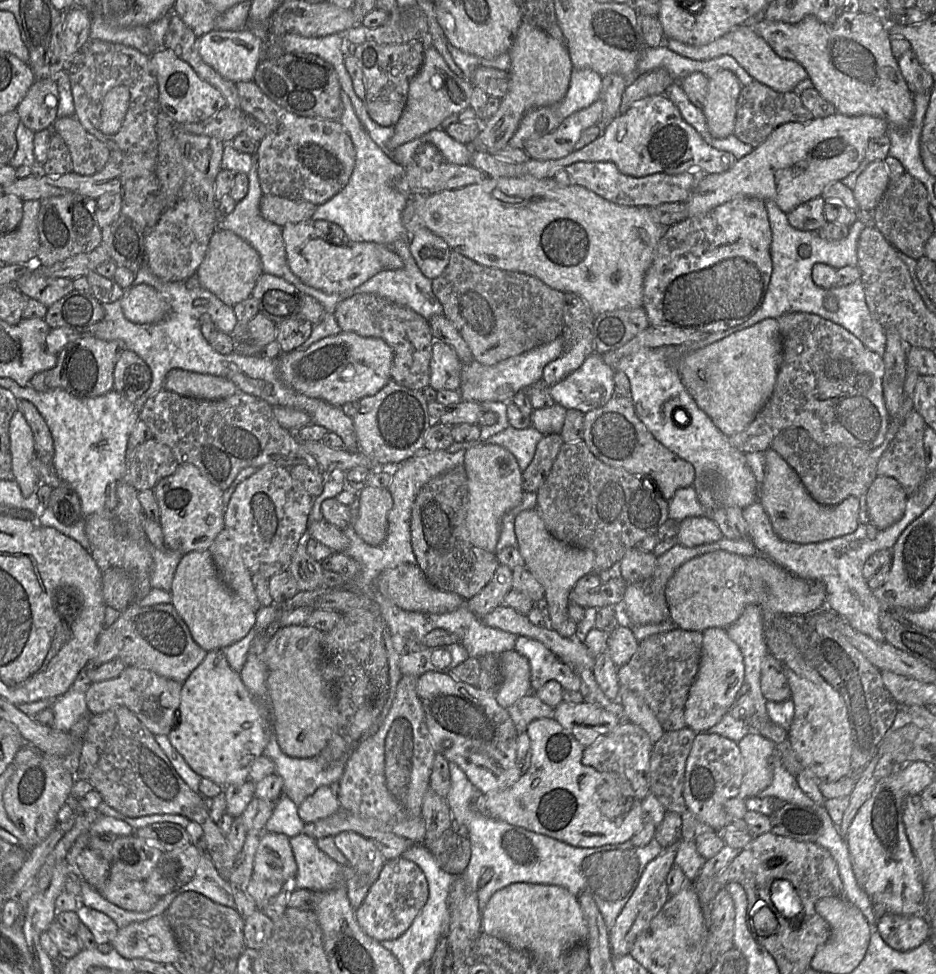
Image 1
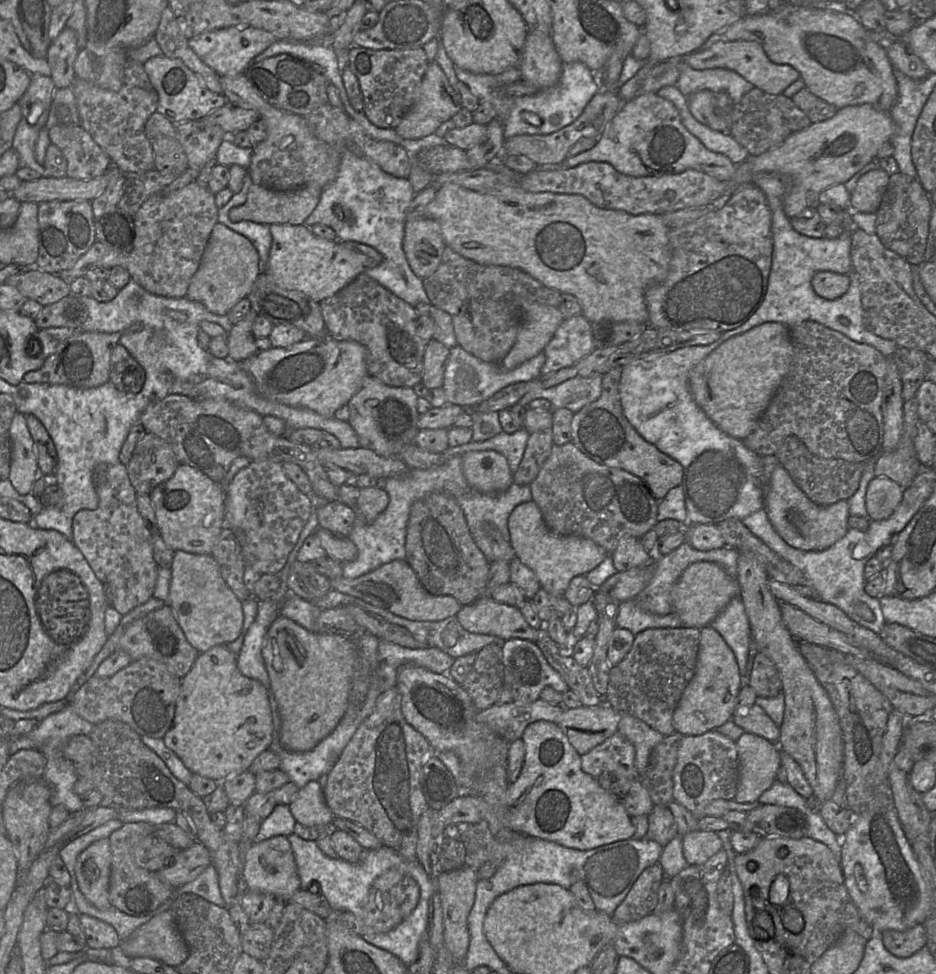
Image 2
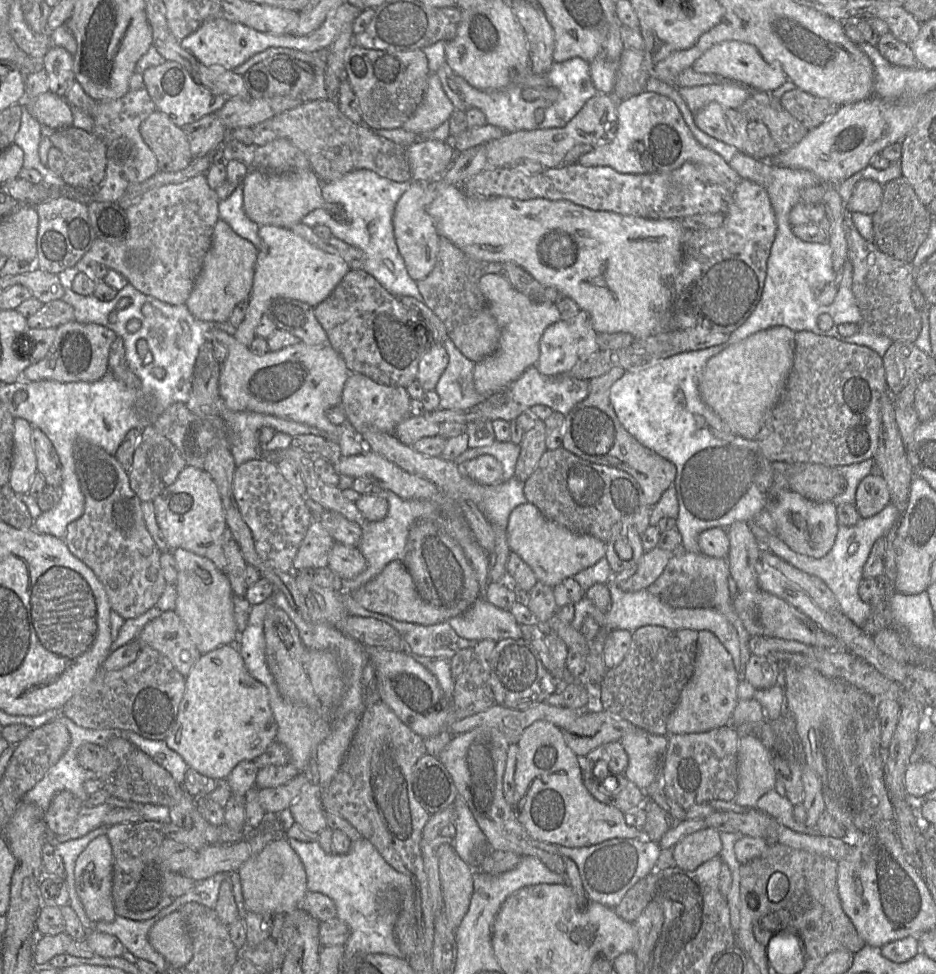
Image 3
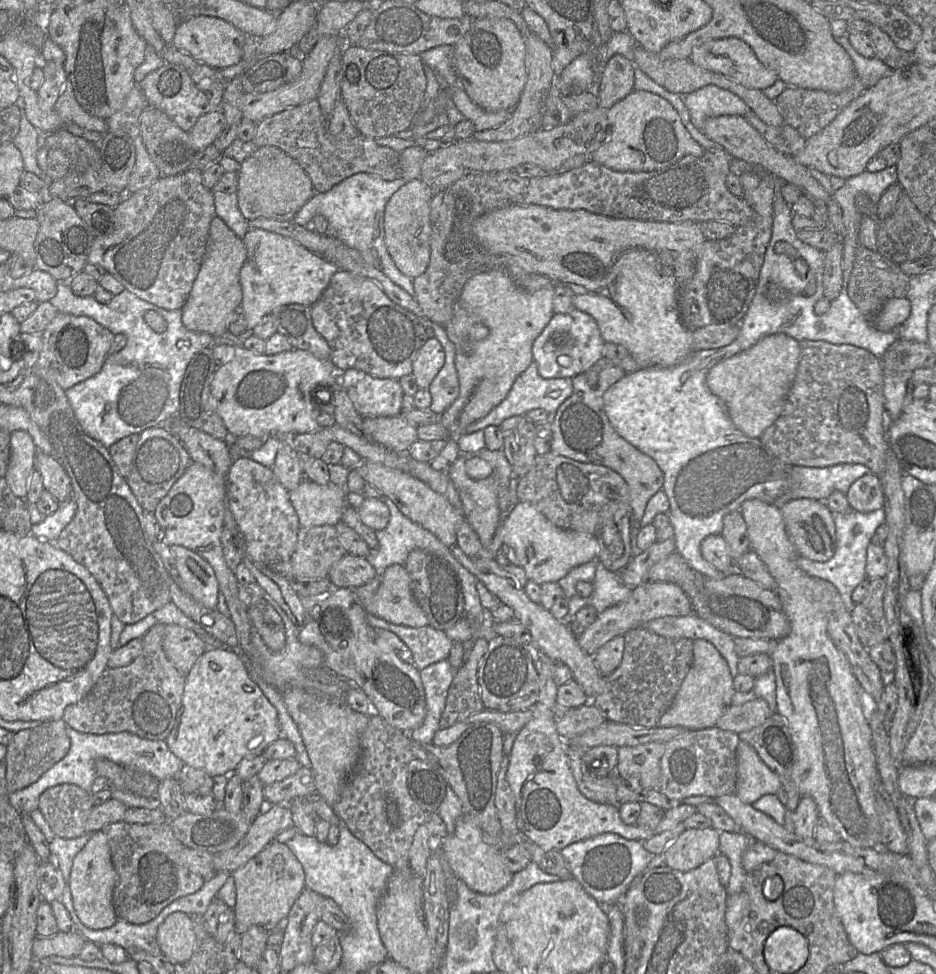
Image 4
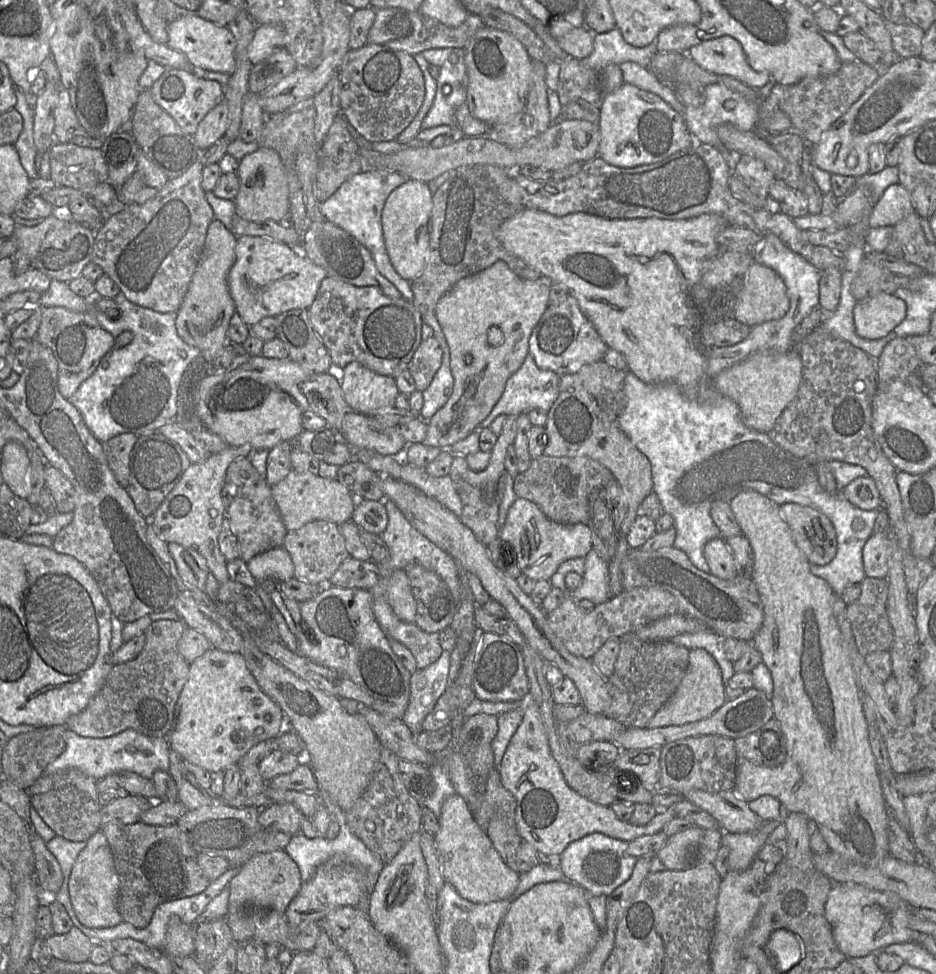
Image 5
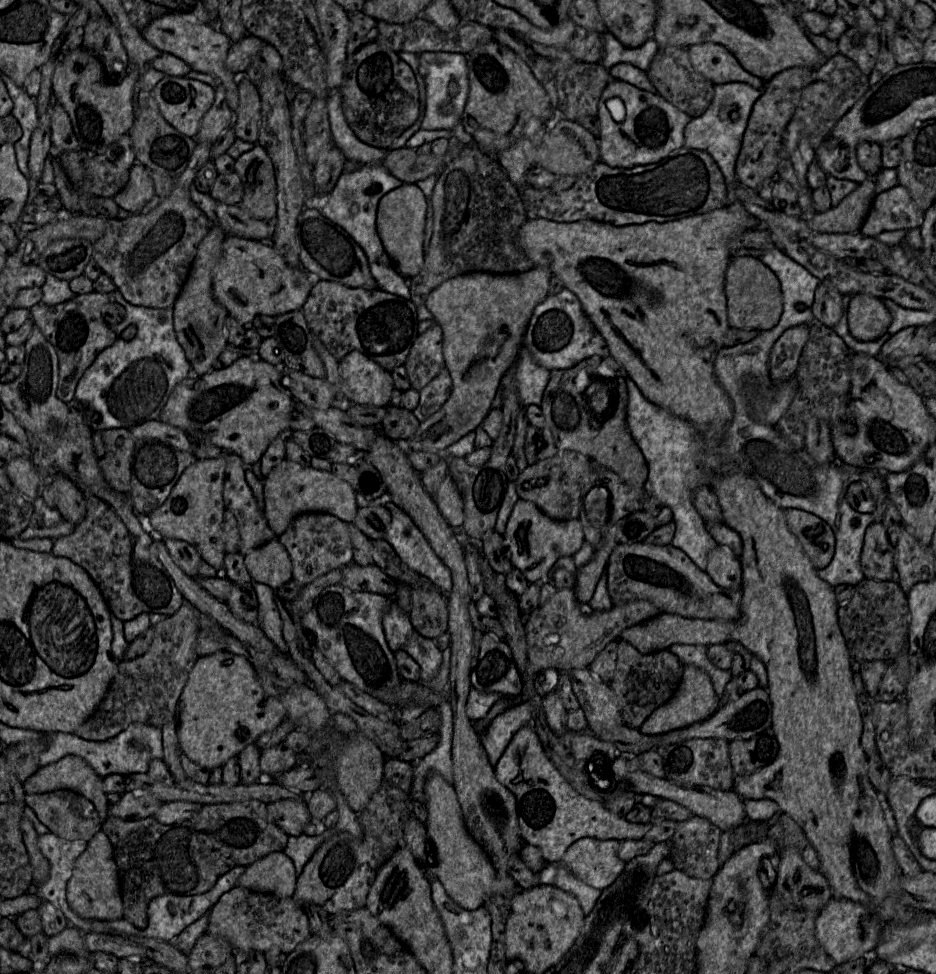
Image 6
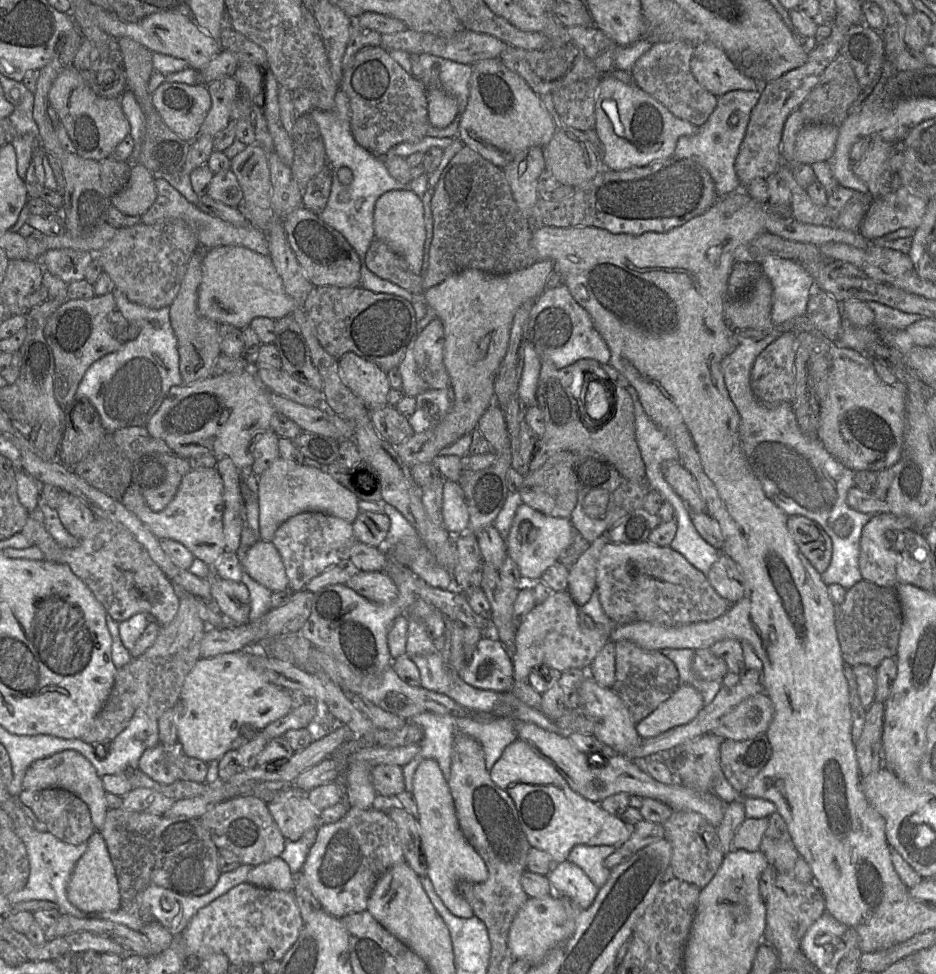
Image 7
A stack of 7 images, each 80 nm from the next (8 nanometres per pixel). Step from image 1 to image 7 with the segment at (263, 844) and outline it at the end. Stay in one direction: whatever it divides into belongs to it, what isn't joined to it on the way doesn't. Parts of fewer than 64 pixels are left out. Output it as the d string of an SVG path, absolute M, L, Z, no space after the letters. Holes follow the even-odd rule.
M278 856L253 866L248 873L247 883L260 888L291 892L294 888L294 875L289 865Z

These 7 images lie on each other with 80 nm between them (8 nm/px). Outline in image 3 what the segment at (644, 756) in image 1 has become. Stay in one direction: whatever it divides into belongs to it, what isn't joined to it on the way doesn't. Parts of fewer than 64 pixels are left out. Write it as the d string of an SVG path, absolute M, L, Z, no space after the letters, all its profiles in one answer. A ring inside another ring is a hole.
M614 741L598 746L588 754L580 756L579 761L581 768L591 768L591 773L598 761L604 761L612 774L621 775L627 768L628 756L620 741Z

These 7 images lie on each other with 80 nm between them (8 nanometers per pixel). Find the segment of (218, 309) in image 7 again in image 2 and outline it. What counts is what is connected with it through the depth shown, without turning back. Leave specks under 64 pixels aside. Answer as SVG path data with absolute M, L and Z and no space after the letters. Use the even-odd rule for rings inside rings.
M271 224L272 245L265 273L277 285L300 291L320 303L334 296L367 270L368 257L343 247L340 241L316 236L306 225ZM251 308L247 315L233 325L227 337L228 357L235 361L244 361L255 354L255 338L252 327L258 313Z

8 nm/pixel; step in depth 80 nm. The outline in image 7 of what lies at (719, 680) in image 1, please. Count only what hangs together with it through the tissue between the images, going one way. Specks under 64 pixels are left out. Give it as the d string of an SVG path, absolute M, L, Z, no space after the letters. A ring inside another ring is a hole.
M680 685L673 695L635 724L640 738L658 736L694 719L704 707L701 693L691 685Z

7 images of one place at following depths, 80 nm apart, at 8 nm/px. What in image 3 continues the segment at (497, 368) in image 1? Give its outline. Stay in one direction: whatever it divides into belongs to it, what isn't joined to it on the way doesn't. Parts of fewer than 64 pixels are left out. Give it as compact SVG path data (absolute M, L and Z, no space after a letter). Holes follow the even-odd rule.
M450 337L442 345L449 355L449 363L434 390L440 397L439 409L462 410L484 401L474 385L476 363L466 358Z

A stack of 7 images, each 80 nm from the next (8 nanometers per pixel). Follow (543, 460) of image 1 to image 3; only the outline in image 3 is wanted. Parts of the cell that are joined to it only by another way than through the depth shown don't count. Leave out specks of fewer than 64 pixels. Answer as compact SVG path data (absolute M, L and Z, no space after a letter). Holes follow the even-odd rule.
M538 420L531 430L525 432L520 446L521 452L517 460L515 477L525 483L547 451L545 422Z

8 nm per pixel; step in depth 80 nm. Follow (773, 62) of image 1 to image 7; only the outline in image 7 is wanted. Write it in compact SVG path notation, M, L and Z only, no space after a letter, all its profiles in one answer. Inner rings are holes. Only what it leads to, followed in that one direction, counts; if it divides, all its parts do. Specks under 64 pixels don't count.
M694 43L690 69L698 83L715 96L733 90L760 90L754 78L743 74L725 51L713 43Z

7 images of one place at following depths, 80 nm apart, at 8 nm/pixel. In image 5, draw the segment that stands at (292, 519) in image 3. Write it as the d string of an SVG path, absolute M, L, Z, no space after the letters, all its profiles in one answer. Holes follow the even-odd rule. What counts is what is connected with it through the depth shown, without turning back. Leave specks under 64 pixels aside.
M247 457L237 458L226 471L222 490L225 516L230 520L232 530L238 538L240 558L246 563L262 552L283 546L288 533L271 487Z

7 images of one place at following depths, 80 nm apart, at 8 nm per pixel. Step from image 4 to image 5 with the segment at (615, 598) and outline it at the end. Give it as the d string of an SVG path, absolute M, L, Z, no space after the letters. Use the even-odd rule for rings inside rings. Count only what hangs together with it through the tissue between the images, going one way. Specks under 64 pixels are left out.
M592 548L585 559L585 573L579 588L571 591L570 598L577 605L580 600L590 600L594 605L600 605L612 598L610 589L610 573L608 563Z

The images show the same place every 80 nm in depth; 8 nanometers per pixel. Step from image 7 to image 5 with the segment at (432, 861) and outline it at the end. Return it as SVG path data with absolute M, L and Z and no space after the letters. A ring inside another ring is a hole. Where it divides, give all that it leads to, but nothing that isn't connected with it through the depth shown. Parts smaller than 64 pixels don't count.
M458 794L448 797L438 818L439 831L434 835L436 848L442 857L442 874L445 882L454 887L458 894L472 903L490 903L510 898L519 883L519 873L511 870L501 859L491 840L474 820L465 800Z

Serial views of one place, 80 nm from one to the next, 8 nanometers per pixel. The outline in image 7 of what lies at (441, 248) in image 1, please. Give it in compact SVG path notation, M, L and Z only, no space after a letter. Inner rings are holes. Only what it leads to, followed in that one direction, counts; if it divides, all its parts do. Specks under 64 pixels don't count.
M391 190L382 194L375 203L373 214L375 238L385 243L401 257L417 275L423 265L423 249L426 239L424 206L421 198L412 190Z

